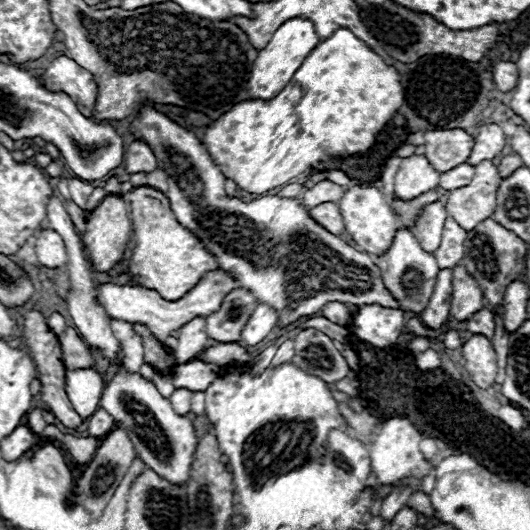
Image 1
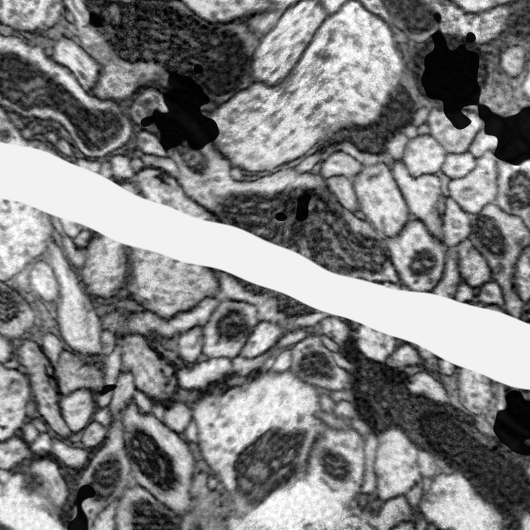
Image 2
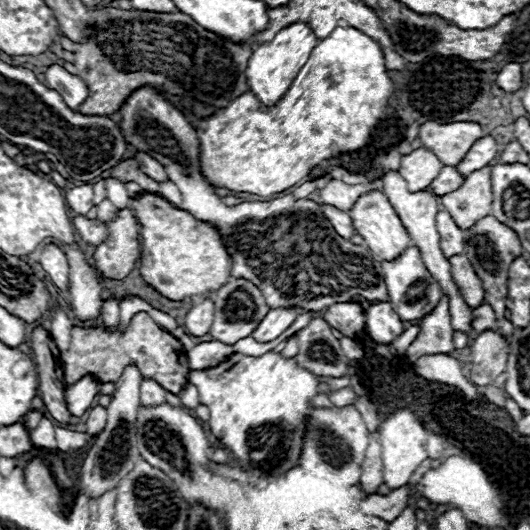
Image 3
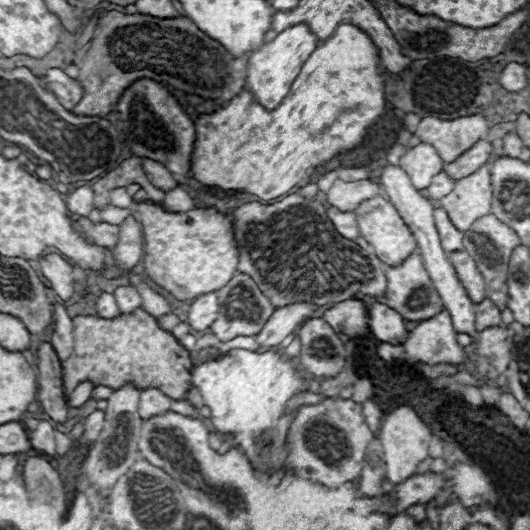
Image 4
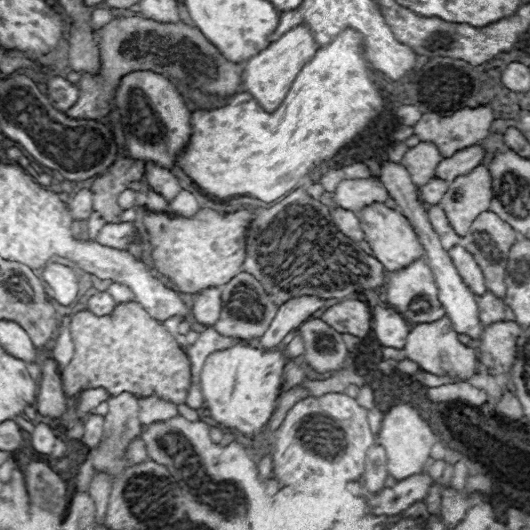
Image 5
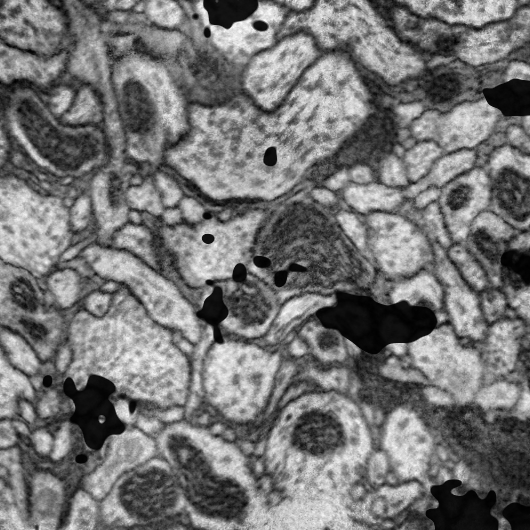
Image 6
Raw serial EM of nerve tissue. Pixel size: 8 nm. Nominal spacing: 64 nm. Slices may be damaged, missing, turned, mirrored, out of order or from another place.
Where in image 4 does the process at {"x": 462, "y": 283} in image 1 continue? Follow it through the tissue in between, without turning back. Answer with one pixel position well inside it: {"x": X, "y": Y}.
{"x": 475, "y": 286}

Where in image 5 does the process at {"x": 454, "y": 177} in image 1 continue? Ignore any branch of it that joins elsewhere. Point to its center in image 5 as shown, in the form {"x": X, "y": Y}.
{"x": 431, "y": 193}

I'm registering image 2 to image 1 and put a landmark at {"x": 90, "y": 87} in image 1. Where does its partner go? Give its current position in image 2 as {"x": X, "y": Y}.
{"x": 96, "y": 68}

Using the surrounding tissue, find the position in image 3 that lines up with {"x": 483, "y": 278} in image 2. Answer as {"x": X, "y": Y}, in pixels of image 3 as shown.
{"x": 475, "y": 302}

